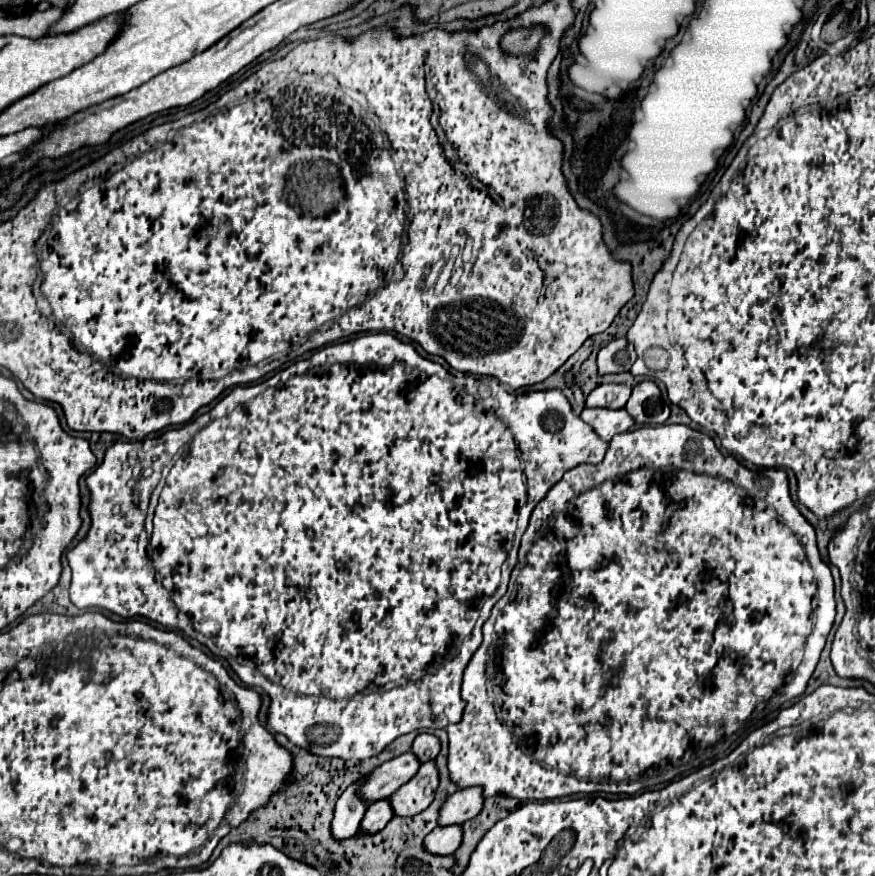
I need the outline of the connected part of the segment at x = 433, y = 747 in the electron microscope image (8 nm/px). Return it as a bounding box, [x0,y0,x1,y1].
[412,734,440,762]

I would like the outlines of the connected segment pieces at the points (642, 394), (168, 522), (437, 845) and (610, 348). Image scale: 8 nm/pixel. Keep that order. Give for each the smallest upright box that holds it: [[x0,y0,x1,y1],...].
[[626,380,670,426],[68,332,608,760],[424,826,462,856],[598,338,636,374]]

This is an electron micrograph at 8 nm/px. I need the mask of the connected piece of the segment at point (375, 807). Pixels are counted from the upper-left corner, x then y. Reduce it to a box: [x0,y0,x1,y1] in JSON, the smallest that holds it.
[360,798,394,832]

